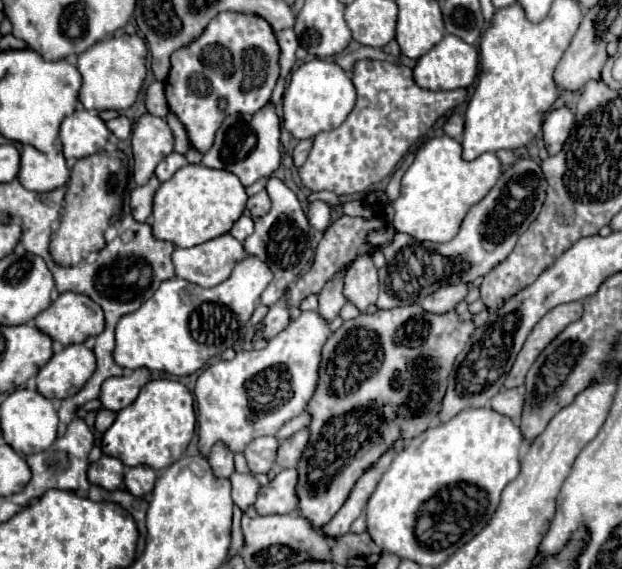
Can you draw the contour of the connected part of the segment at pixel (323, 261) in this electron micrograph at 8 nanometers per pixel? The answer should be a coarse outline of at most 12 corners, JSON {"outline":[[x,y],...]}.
{"outline":[[342,215],[324,231],[306,275],[288,289],[298,307],[354,259],[394,239],[394,227],[372,217]]}

